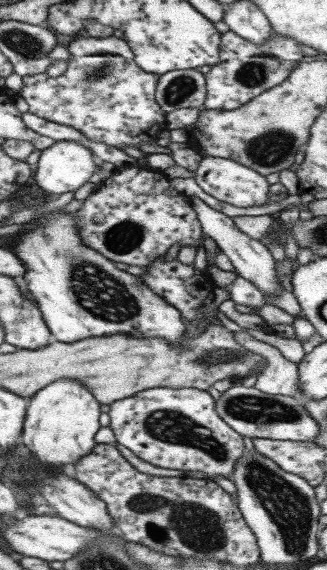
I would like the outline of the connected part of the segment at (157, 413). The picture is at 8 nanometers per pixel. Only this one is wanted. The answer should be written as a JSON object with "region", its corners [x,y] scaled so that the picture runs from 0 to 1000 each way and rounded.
{"region":[[[486,677],[431,684],[336,709],[330,726],[333,747],[364,779],[480,821],[554,825],[563,835],[572,828],[621,828],[645,844],[657,835],[706,840],[719,814],[758,777],[670,733],[657,698],[609,682]]]}

